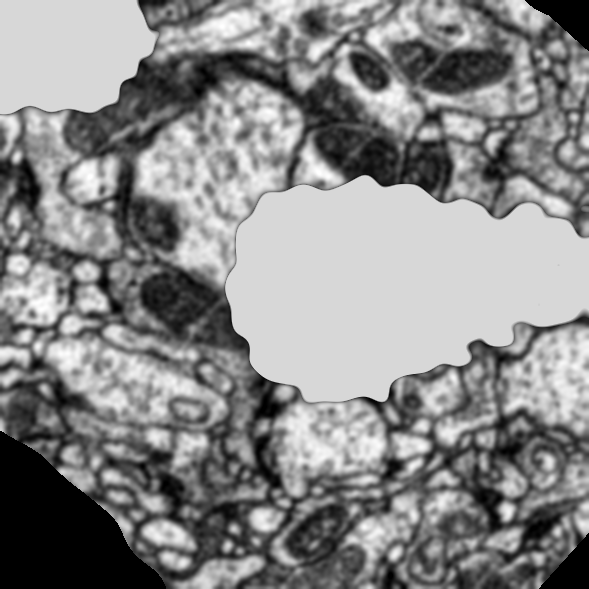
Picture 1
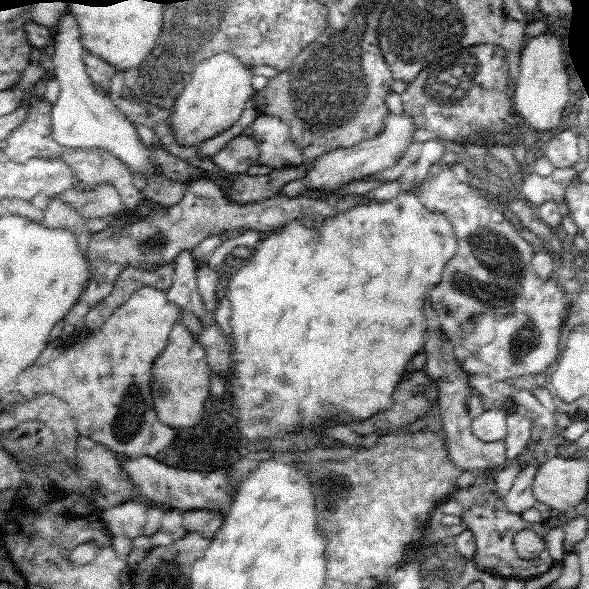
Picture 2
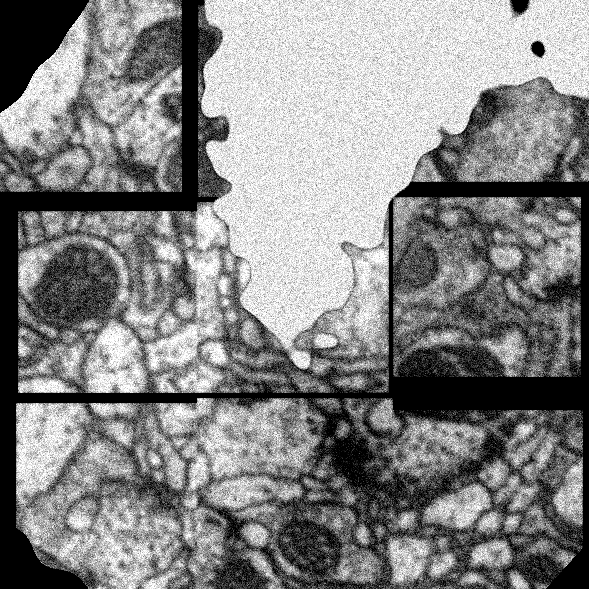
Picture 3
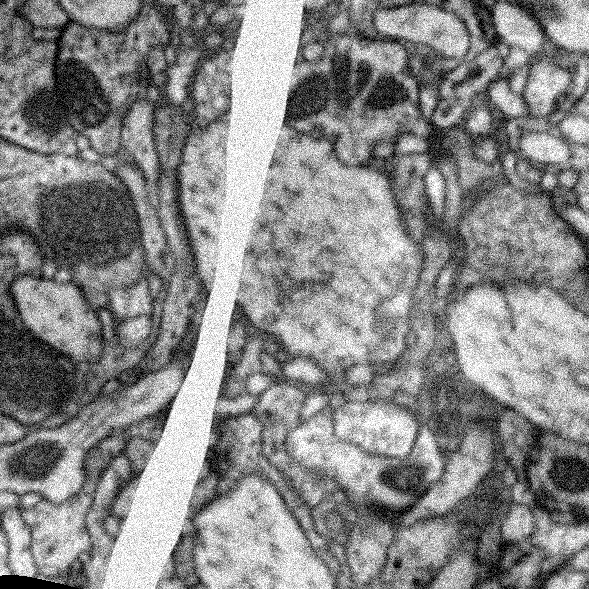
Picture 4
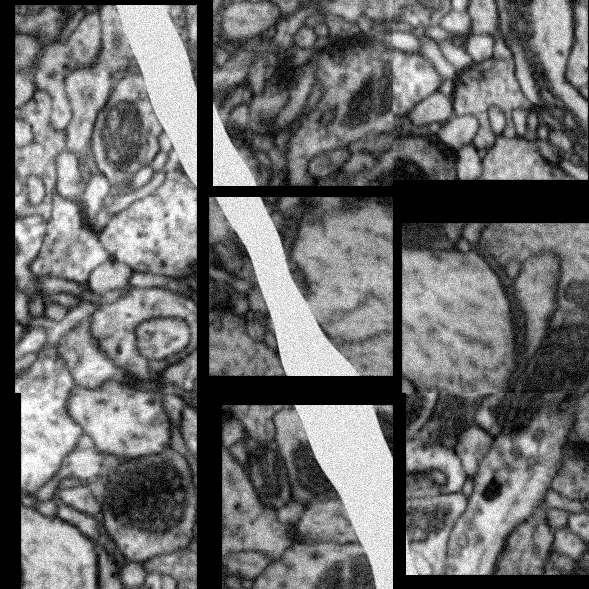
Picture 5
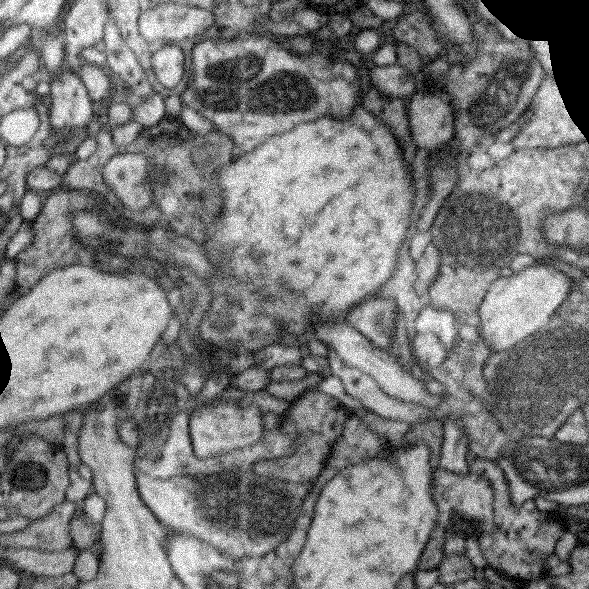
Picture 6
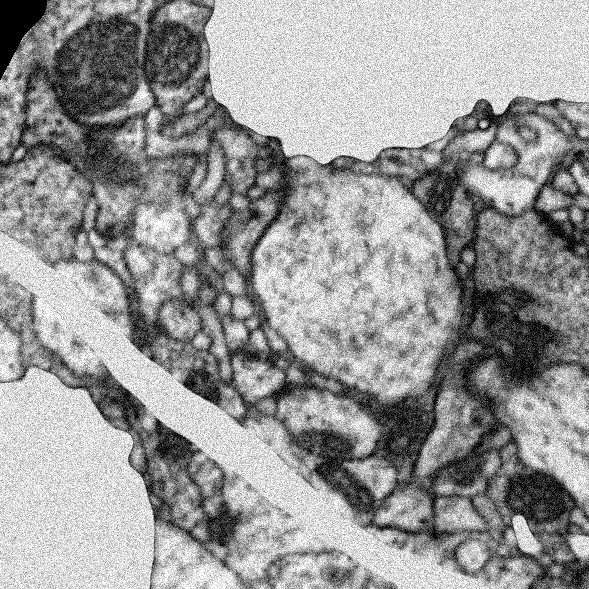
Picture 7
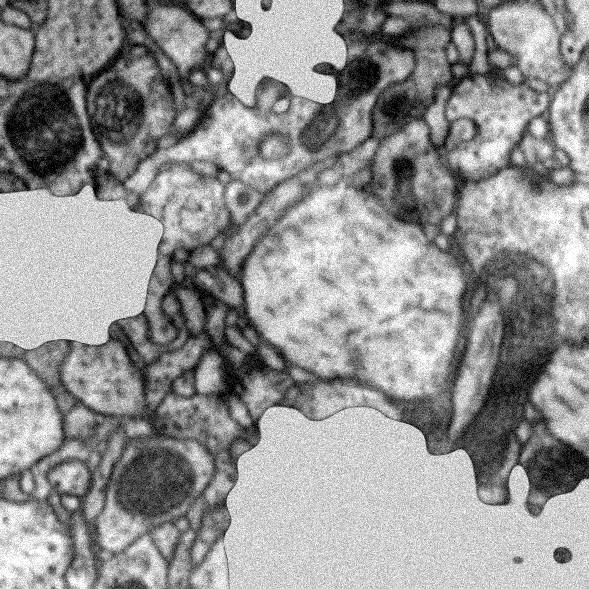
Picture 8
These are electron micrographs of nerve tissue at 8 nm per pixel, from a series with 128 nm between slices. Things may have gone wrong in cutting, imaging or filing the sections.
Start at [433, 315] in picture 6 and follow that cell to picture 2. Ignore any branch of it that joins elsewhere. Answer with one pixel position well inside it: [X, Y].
[277, 151]

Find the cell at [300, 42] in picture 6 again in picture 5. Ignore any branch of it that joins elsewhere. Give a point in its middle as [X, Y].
[349, 7]

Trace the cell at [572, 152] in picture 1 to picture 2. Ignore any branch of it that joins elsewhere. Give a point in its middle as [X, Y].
[103, 201]

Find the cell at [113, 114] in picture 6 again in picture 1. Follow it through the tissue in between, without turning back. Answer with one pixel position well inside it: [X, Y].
[89, 298]

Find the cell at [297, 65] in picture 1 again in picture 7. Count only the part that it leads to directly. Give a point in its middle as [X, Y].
[409, 507]

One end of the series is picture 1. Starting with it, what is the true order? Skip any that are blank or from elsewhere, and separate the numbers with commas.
1, 5, 3, 8, 7, 2, 4, 6

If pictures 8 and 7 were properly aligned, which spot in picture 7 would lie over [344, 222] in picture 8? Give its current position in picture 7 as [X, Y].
[376, 212]

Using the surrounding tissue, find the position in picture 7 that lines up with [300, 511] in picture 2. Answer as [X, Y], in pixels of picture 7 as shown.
[511, 354]

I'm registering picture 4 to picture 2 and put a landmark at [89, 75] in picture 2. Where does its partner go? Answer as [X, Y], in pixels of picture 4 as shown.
[21, 453]

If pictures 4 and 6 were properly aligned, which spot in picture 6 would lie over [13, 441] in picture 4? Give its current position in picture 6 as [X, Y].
[552, 448]

